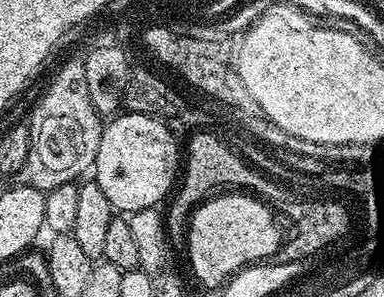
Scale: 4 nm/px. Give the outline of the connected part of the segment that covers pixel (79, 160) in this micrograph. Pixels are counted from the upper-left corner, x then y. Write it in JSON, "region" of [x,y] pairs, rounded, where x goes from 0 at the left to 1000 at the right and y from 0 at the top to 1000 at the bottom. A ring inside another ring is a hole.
{"region":[[[211,192],[172,209],[141,249],[130,293],[109,316],[109,333],[89,357],[99,401],[78,424],[78,508],[52,599],[65,623],[104,643],[143,640],[180,613],[201,616],[214,582],[232,576],[250,539],[260,471],[266,468],[268,387],[255,380],[232,323],[229,263],[221,256],[221,215]]]}

